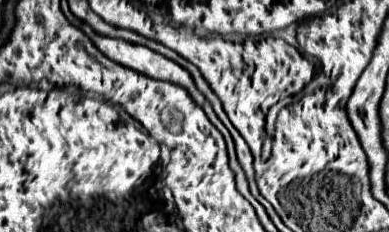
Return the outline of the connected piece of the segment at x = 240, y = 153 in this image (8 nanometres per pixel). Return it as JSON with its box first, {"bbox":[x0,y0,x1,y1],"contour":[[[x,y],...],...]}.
{"bbox":[229,125,265,203],"contour":[[[231,125],[229,127],[229,133],[231,133],[231,137],[233,137],[233,141],[235,141],[235,149],[237,149],[237,159],[239,159],[239,163],[241,163],[241,167],[243,167],[243,171],[245,171],[245,175],[247,175],[247,181],[249,181],[249,189],[251,189],[251,193],[253,193],[253,197],[259,201],[259,203],[263,203],[265,199],[263,199],[263,195],[259,193],[259,189],[257,189],[257,185],[255,185],[255,177],[253,177],[253,157],[251,157],[251,151],[249,151],[249,147],[247,147],[247,143],[245,143],[245,139],[237,133],[237,129]]]}

